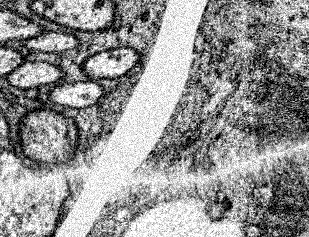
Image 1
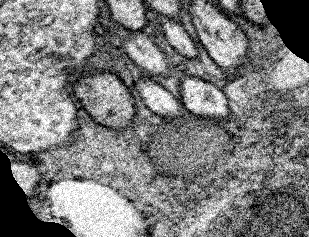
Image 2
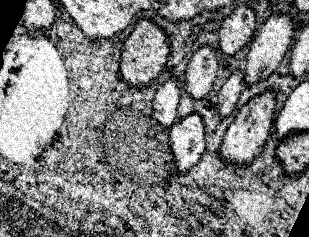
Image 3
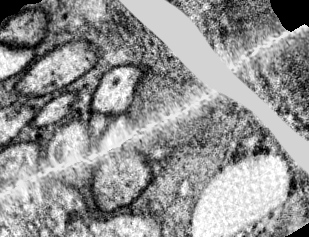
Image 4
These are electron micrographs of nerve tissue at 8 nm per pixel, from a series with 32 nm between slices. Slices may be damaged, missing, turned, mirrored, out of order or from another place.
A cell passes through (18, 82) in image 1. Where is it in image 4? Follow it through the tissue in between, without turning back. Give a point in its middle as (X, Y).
(69, 144)

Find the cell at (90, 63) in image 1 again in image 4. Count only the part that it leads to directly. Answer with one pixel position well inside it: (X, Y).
(119, 89)

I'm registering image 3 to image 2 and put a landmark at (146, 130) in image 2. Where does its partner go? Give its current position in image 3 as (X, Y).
(135, 100)

